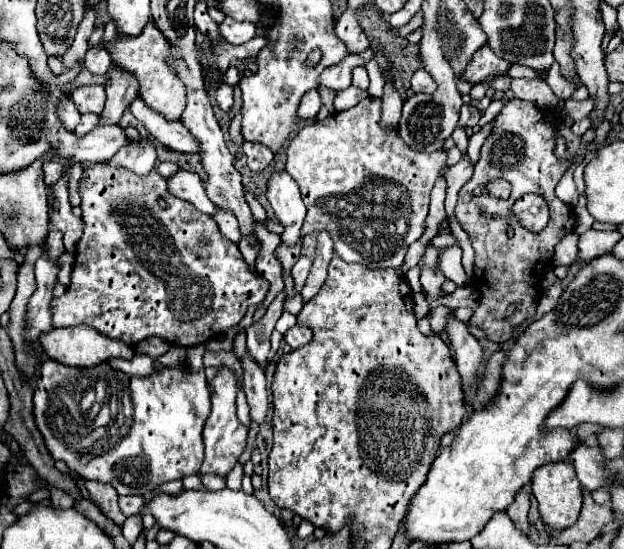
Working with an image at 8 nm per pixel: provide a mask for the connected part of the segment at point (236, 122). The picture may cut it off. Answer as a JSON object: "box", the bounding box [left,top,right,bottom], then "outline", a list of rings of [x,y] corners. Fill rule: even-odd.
{"box":[230,109,243,145],"outline":[[[241,109],[239,113],[231,120],[230,123],[230,137],[231,140],[237,144],[242,145],[243,138],[241,135],[241,123],[242,123],[242,113]]]}

